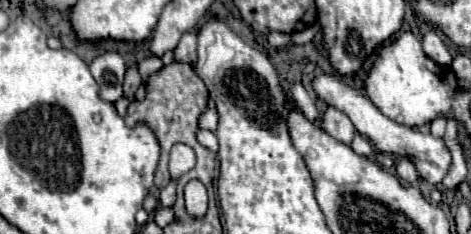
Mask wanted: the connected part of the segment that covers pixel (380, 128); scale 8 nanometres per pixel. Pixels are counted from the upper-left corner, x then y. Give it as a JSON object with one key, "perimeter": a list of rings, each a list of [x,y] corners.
{"perimeter":[[[337,72],[315,76],[311,80],[311,86],[313,86],[313,90],[315,90],[319,100],[323,100],[331,108],[337,108],[339,112],[345,112],[349,116],[349,120],[353,122],[353,126],[357,128],[357,132],[361,136],[367,136],[373,142],[373,146],[377,148],[377,152],[381,152],[381,154],[395,154],[399,158],[401,156],[409,156],[415,162],[421,178],[427,180],[429,184],[439,184],[443,180],[443,176],[447,174],[449,164],[451,164],[451,154],[449,154],[449,148],[445,146],[445,142],[441,138],[433,138],[429,132],[421,132],[417,128],[407,128],[407,126],[395,124],[393,120],[383,116],[373,106],[373,102],[367,96],[363,96],[359,90],[355,90]]]}

